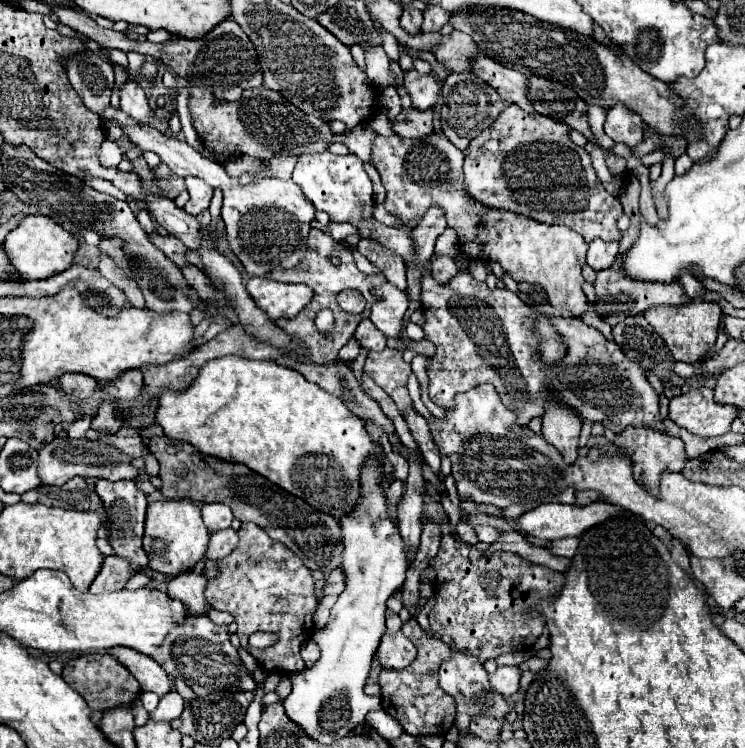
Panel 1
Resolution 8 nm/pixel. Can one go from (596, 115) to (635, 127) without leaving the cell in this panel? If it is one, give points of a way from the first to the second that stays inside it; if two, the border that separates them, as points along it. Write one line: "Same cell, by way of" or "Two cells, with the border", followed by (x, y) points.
Two cells, with the border (608, 110), (608, 115), (606, 121), (604, 122), (604, 132), (612, 140), (614, 140), (615, 143)

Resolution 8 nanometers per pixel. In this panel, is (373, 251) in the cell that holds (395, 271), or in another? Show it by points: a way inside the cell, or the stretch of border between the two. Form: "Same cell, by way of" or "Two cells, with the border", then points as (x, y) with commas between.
Same cell, by way of (388, 257)

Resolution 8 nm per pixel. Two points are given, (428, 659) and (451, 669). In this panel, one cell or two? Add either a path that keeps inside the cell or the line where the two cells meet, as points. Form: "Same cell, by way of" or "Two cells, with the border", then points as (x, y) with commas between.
Two cells, with the border (453, 649), (451, 656), (441, 663), (439, 683), (440, 688), (444, 692), (451, 694), (456, 699), (457, 714), (455, 725)

